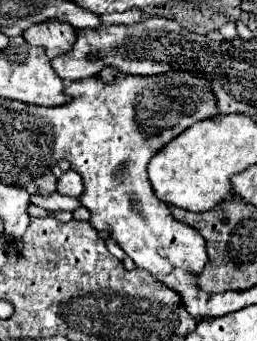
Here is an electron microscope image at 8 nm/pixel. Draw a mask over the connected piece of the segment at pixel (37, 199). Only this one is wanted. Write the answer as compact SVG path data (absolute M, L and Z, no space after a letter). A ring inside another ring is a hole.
M53 192L53 194L49 194L49 196L33 194L33 196L31 196L31 204L41 206L41 208L51 210L51 212L55 212L55 210L69 210L69 212L71 212L71 210L75 210L75 208L79 208L79 206L81 206L77 198L61 196L59 192Z

